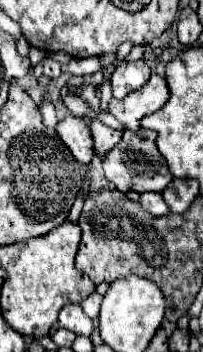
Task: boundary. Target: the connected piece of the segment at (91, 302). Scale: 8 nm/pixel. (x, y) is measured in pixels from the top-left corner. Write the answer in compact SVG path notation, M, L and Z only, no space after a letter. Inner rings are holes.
M94 292L94 294L90 294L86 300L82 300L80 306L82 306L82 310L84 310L92 320L96 320L96 318L98 318L98 312L100 312L100 302L102 302L102 296L100 296L98 292Z

